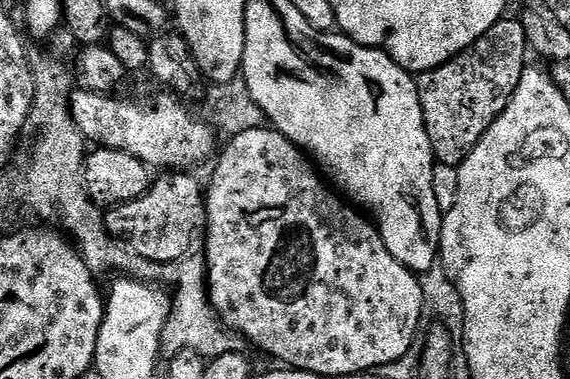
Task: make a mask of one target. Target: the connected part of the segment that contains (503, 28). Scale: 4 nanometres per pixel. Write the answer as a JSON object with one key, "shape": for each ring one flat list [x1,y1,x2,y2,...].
{"shape":[[503,19,498,21,476,43,472,43,460,55,453,57,448,63,430,69,427,73,417,74,418,94,424,111,424,123,428,131,428,139,434,148,437,164,462,165,464,159,480,143,480,139,488,131,488,127,508,107,512,95,522,78,522,72,528,67,528,46,521,20]]}

